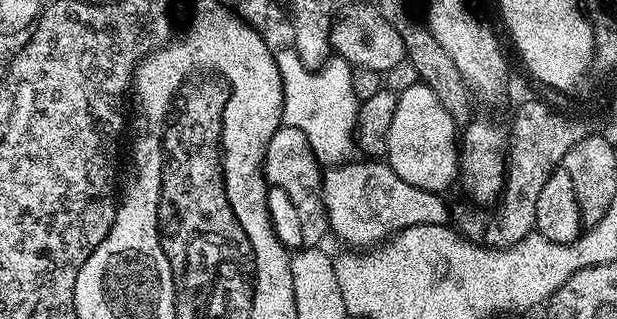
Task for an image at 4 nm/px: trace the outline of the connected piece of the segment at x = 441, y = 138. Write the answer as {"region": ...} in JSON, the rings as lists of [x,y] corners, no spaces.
{"region":[[[412,83],[397,93],[395,120],[391,123],[389,142],[385,148],[387,163],[411,187],[444,194],[449,184],[459,177],[459,127],[447,115],[443,103],[431,87]]]}

